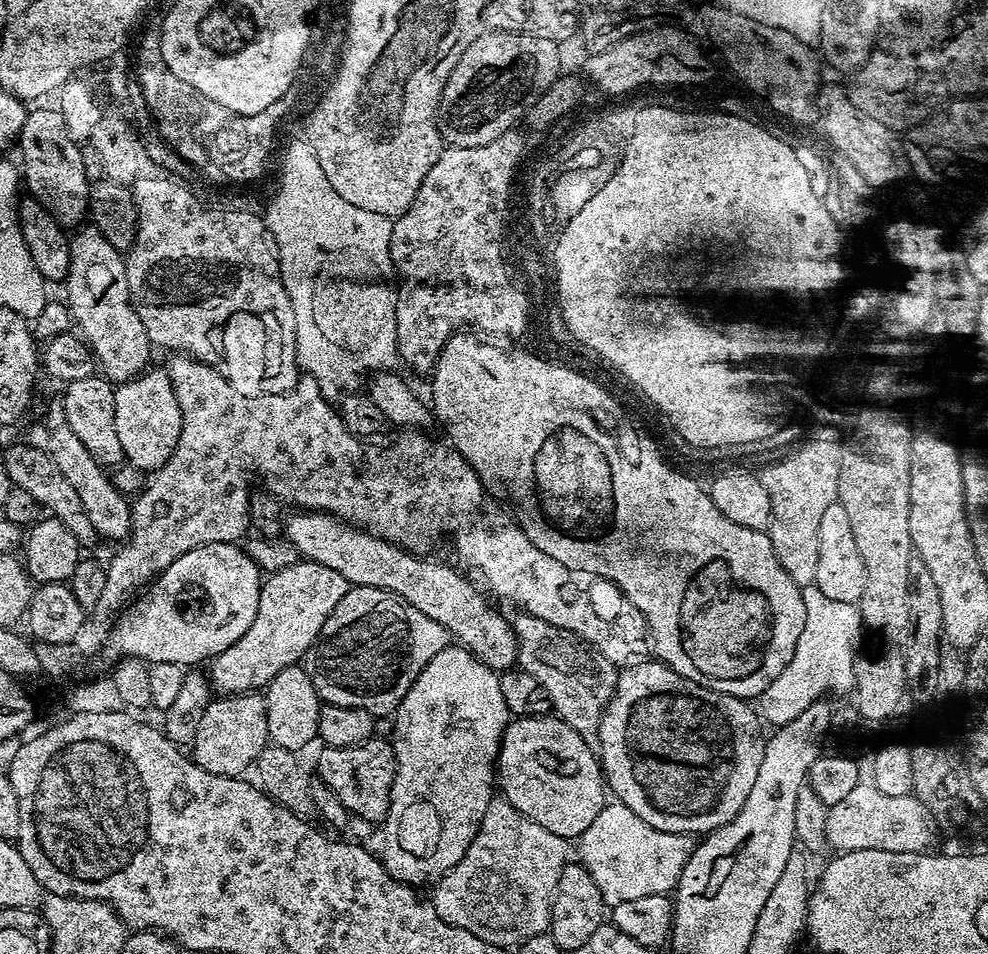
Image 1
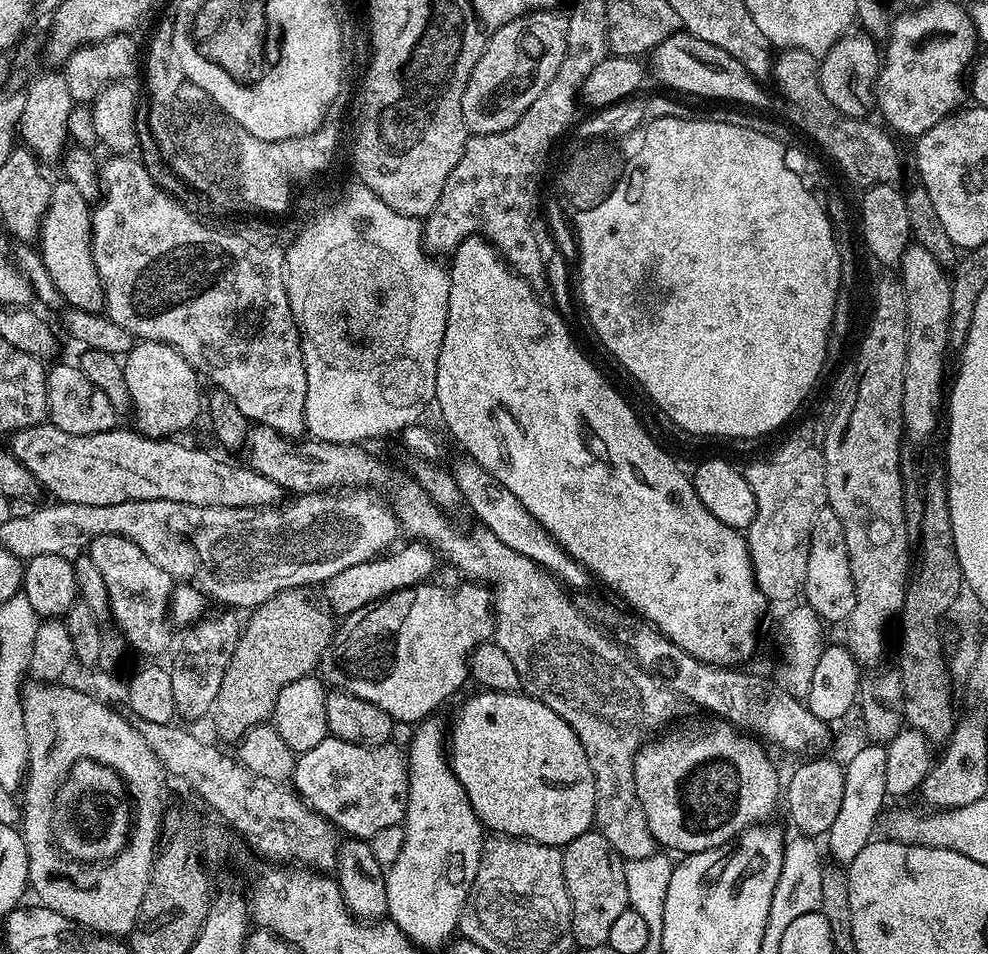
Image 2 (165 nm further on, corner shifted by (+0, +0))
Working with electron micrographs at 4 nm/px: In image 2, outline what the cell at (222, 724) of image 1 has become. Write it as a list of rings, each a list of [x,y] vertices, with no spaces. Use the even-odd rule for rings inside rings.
[[[286,588],[259,604],[243,625],[234,658],[230,658],[230,666],[226,666],[226,678],[222,678],[216,707],[210,716],[226,739],[239,741],[254,726],[265,723],[278,702],[278,694],[282,694],[290,682],[313,675],[321,667],[338,624],[333,613],[323,603],[315,604],[308,594],[302,588]]]

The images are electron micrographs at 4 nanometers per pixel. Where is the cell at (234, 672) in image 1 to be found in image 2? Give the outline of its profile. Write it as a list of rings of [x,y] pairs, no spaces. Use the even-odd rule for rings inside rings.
[[[423,542],[404,543],[408,544],[402,545],[400,549],[397,547],[387,554],[381,554],[366,564],[350,566],[350,570],[342,570],[342,574],[330,578],[322,588],[327,607],[337,617],[343,618],[349,616],[351,612],[367,608],[368,605],[381,600],[383,596],[389,596],[391,592],[425,583],[431,577],[428,575],[436,568],[437,553]]]

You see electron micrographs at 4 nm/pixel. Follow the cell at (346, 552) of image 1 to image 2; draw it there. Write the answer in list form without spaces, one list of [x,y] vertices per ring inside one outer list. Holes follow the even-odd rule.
[[[50,422],[35,424],[29,428],[23,428],[17,432],[11,433],[10,451],[26,470],[35,478],[37,485],[49,492],[49,497],[55,498],[61,504],[81,504],[82,506],[114,506],[118,502],[154,502],[155,500],[165,500],[166,502],[182,502],[190,506],[214,506],[215,508],[267,508],[275,505],[277,502],[285,499],[286,493],[283,488],[278,486],[278,482],[270,482],[262,474],[258,474],[254,469],[245,466],[243,463],[231,464],[228,460],[219,460],[216,456],[211,456],[204,448],[191,448],[188,444],[179,444],[176,438],[157,438],[154,436],[143,436],[141,432],[133,430],[131,427],[123,428],[117,426],[110,429],[109,432],[99,432],[89,436],[79,436],[78,434],[66,434],[66,430],[58,430]]]

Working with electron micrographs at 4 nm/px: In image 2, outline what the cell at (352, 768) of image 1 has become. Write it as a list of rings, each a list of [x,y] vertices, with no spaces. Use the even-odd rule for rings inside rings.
[[[329,735],[328,739],[318,742],[314,750],[306,750],[297,755],[296,769],[290,780],[295,791],[310,807],[326,817],[348,838],[370,841],[378,830],[400,824],[404,819],[404,811],[408,808],[408,762],[405,753],[391,742],[367,748]]]

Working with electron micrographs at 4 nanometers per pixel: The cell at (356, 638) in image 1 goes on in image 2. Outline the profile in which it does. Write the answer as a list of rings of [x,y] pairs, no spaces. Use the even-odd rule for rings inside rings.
[[[425,582],[416,584],[413,588],[403,588],[397,592],[391,592],[389,596],[383,596],[381,600],[368,605],[367,608],[351,612],[349,616],[343,617],[338,631],[328,649],[324,653],[322,661],[322,676],[333,689],[349,692],[358,698],[366,698],[366,702],[374,702],[374,706],[386,710],[393,722],[406,722],[417,725],[421,720],[427,720],[433,715],[435,708],[440,708],[464,683],[469,683],[470,673],[468,671],[468,660],[472,651],[480,644],[489,643],[493,639],[496,630],[496,614],[494,611],[494,596],[485,585],[479,582],[463,582],[457,588],[443,588],[440,584]]]

